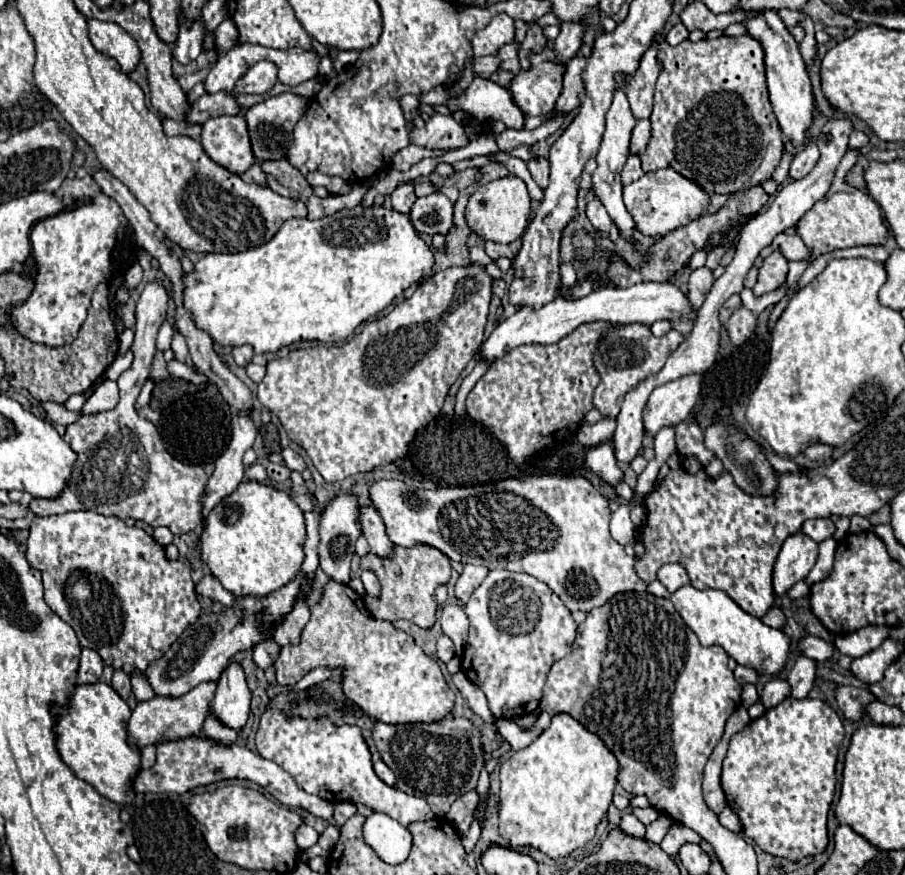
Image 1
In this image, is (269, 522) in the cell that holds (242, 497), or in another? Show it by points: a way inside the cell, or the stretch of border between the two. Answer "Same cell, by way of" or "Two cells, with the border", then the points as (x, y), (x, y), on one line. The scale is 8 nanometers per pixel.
Same cell, by way of (257, 508)

